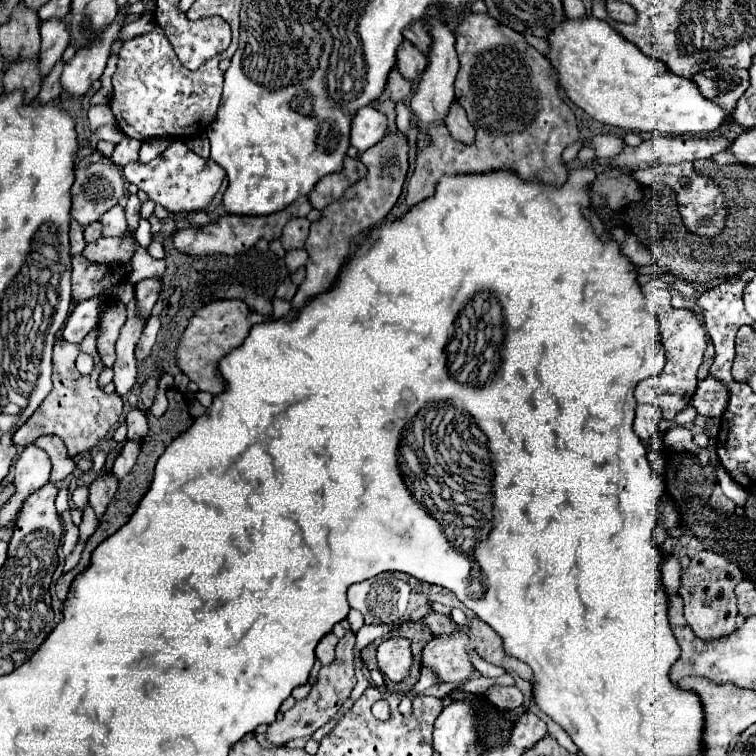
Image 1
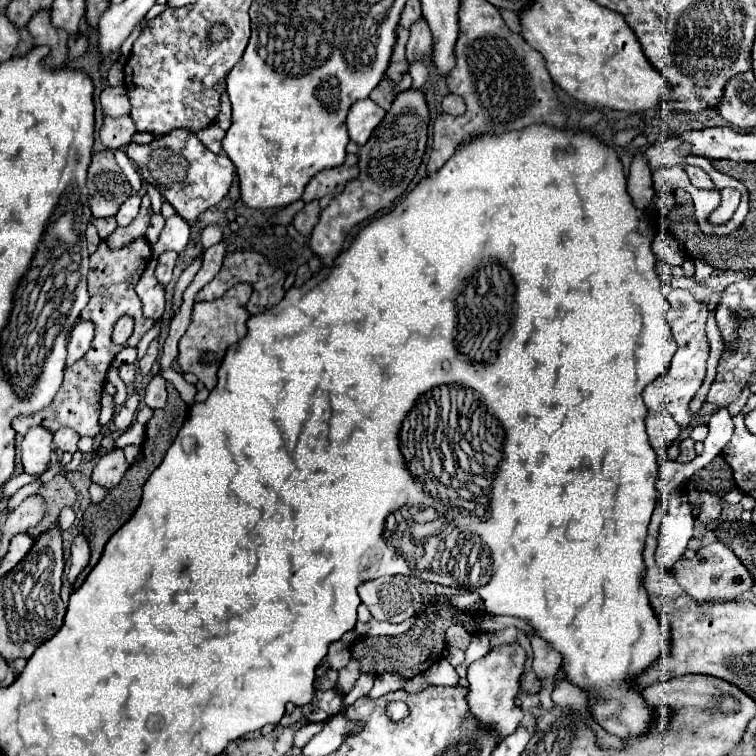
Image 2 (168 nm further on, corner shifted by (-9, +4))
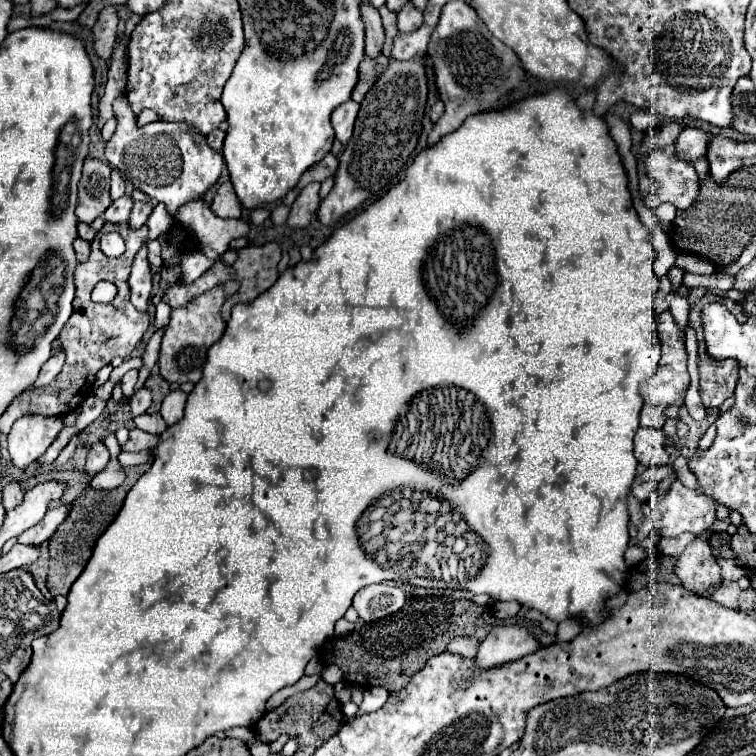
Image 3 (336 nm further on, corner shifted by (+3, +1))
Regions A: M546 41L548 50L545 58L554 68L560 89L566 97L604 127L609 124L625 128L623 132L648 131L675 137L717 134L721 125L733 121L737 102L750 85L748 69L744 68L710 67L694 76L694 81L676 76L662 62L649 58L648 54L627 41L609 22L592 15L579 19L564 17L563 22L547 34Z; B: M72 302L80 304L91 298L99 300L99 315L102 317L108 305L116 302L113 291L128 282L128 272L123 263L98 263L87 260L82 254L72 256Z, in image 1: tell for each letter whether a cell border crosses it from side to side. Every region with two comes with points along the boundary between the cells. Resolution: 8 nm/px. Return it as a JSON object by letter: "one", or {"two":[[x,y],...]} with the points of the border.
{"A":{"two":[[694,81],[698,91],[705,98],[715,101],[725,112],[724,122]]},"B":"one"}

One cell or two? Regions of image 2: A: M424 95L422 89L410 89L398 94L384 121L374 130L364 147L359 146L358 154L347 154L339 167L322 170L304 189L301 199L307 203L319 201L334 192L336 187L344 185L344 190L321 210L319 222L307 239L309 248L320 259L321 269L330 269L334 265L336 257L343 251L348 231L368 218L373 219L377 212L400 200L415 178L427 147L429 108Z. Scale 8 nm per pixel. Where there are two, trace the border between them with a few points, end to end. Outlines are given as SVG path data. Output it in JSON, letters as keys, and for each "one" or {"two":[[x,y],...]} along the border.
{"A":{"two":[[357,155],[359,173],[344,185]]}}

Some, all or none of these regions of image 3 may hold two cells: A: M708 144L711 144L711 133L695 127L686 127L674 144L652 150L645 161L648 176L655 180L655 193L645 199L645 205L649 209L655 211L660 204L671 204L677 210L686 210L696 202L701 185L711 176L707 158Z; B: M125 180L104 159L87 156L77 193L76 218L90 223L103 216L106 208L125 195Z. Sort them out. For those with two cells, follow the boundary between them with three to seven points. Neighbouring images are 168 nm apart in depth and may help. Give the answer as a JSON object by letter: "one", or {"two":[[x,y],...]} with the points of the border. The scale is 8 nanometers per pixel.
{"A":{"two":[[673,144],[676,154],[691,162],[700,185]]},"B":{"two":[[112,169],[108,191],[109,198],[112,201]]}}

